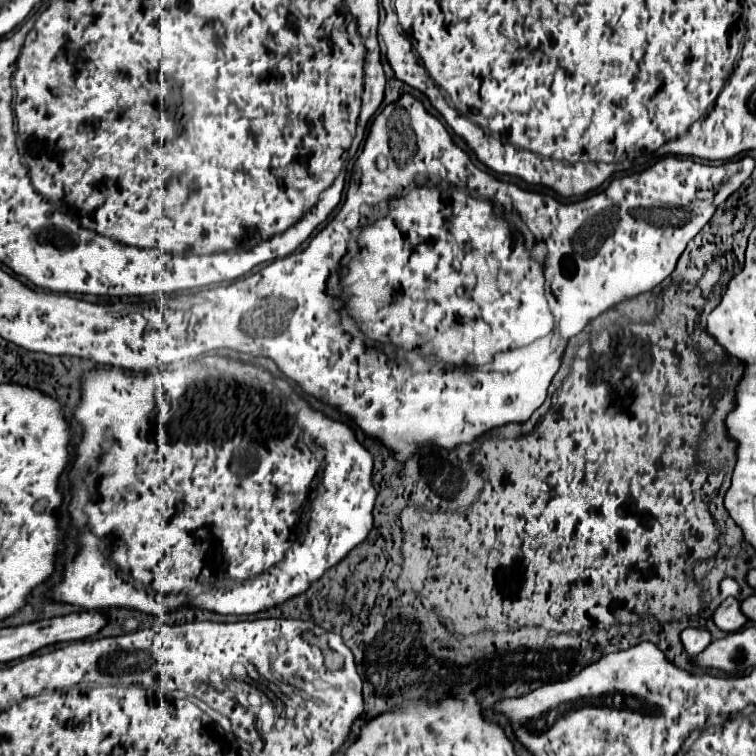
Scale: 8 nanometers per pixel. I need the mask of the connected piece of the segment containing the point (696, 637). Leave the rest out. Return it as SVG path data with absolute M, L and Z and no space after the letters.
M689 627L689 629L681 631L681 643L683 643L687 655L697 655L711 643L711 635L705 629Z

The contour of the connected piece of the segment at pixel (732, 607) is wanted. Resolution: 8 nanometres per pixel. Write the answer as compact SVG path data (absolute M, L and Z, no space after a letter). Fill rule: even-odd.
M729 597L715 609L713 621L721 631L733 633L733 631L739 631L747 623L747 617L741 613L739 601L735 597Z

